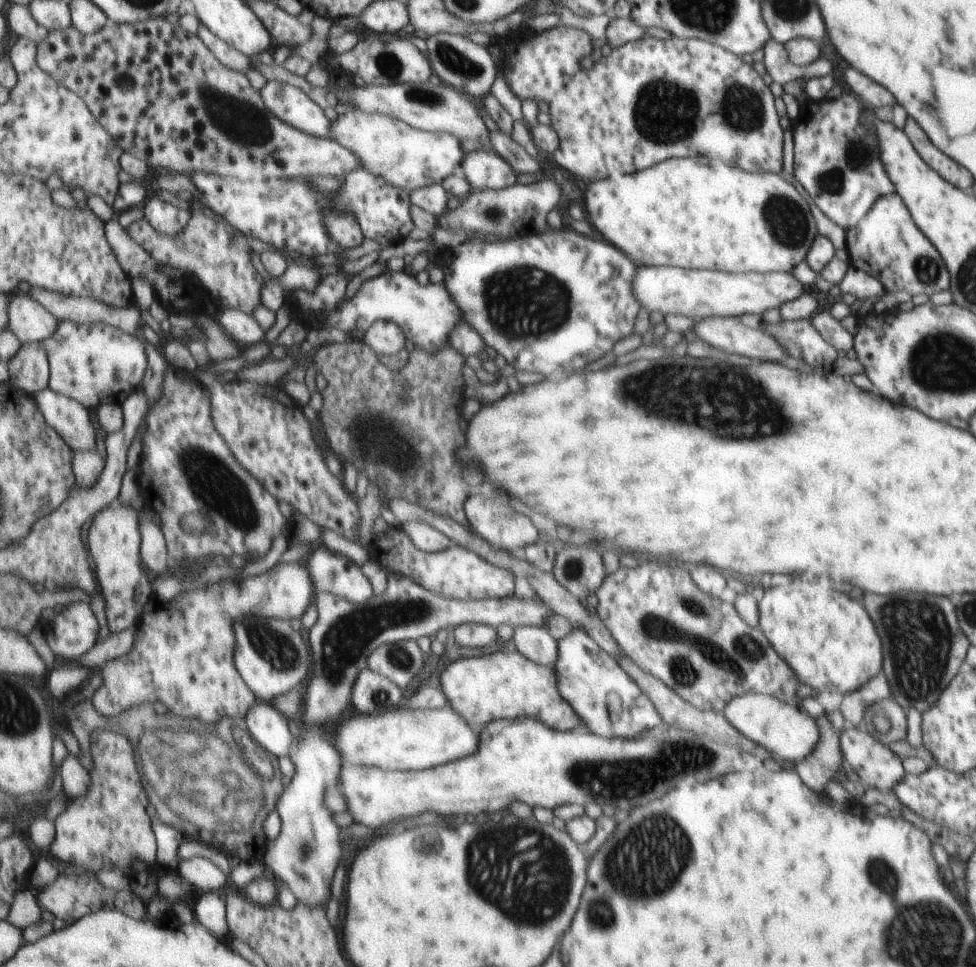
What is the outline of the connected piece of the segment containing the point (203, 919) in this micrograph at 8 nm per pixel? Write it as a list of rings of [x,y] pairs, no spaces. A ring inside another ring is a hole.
[[[203,894],[199,898],[199,904],[195,908],[195,914],[199,922],[217,938],[227,936],[229,926],[227,926],[227,908],[225,902],[219,894]]]

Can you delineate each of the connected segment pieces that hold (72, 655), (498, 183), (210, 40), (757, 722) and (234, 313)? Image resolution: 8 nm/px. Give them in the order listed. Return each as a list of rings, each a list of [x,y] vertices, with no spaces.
[[[69,602],[53,622],[53,635],[54,653],[65,661],[76,661],[97,644],[99,620],[87,602]]]
[[[493,148],[472,150],[459,167],[473,190],[500,189],[515,184],[516,170]]]
[[[200,24],[197,35],[203,41],[209,51],[226,67],[245,72],[251,66],[251,60],[257,60],[256,57],[248,57],[234,49],[231,45],[220,39],[215,33],[212,33],[205,25]]]
[[[747,692],[746,695],[735,696],[726,704],[722,714],[737,732],[767,749],[773,759],[787,766],[793,767],[800,760],[806,759],[821,735],[817,721],[809,717],[802,707],[764,693]]]
[[[225,310],[223,316],[219,318],[222,325],[237,342],[241,342],[245,348],[261,342],[265,338],[265,332],[261,330],[259,324],[255,324],[251,314],[245,314],[241,310]]]

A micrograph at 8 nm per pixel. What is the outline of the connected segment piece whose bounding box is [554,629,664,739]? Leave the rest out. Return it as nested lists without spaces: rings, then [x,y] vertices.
[[[573,629],[569,636],[558,640],[558,659],[554,669],[558,674],[560,695],[570,702],[571,708],[579,717],[579,725],[583,725],[589,734],[604,739],[635,739],[642,733],[664,724],[648,696],[615,664],[615,660],[611,660],[587,634],[583,634],[583,631]]]

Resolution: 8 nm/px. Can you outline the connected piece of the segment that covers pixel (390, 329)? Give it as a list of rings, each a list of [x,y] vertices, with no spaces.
[[[393,321],[374,322],[367,330],[363,341],[382,355],[394,355],[401,352],[405,346],[406,334],[404,330]]]

